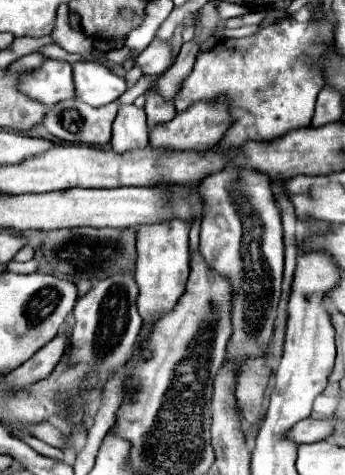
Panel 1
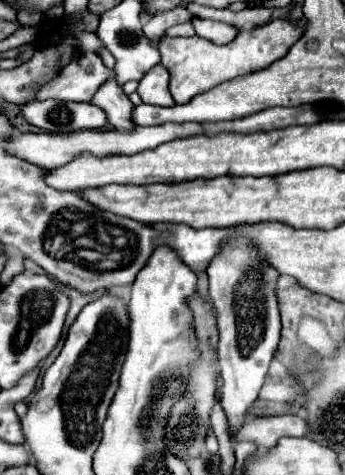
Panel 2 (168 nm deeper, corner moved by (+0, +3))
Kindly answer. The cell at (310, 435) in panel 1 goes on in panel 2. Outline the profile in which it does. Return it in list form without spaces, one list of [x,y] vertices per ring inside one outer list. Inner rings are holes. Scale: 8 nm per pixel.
[[[282,414],[282,416],[252,416],[234,436],[236,442],[250,440],[258,444],[258,448],[268,450],[278,444],[280,438],[306,436],[306,420],[296,414]]]

